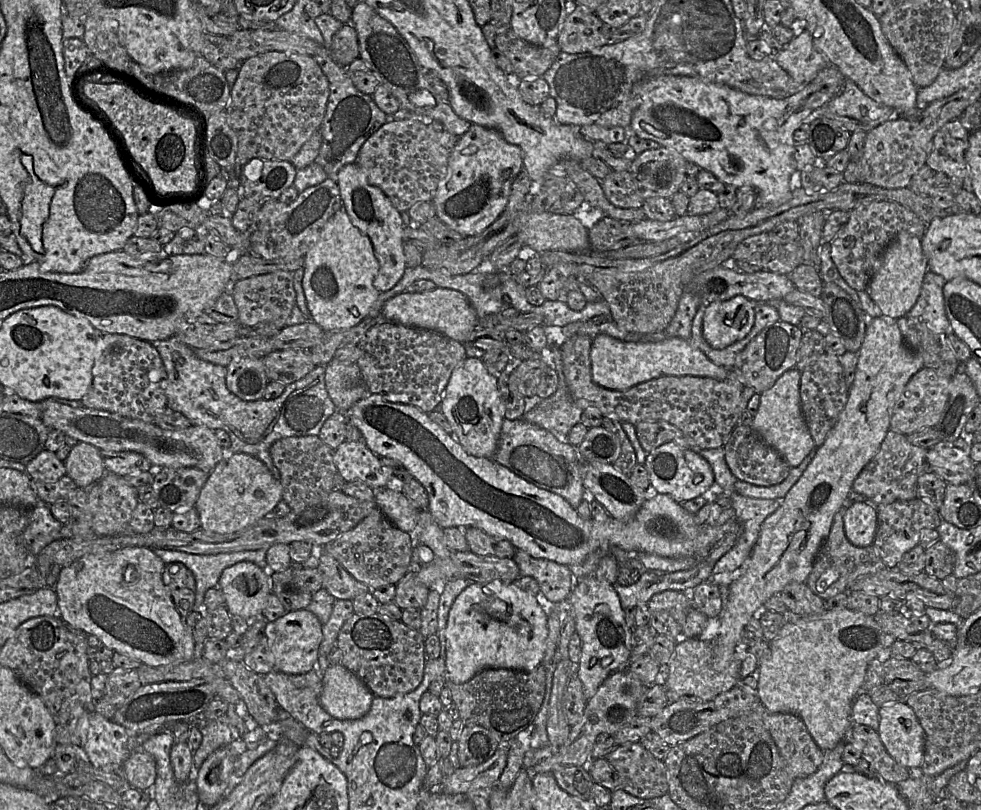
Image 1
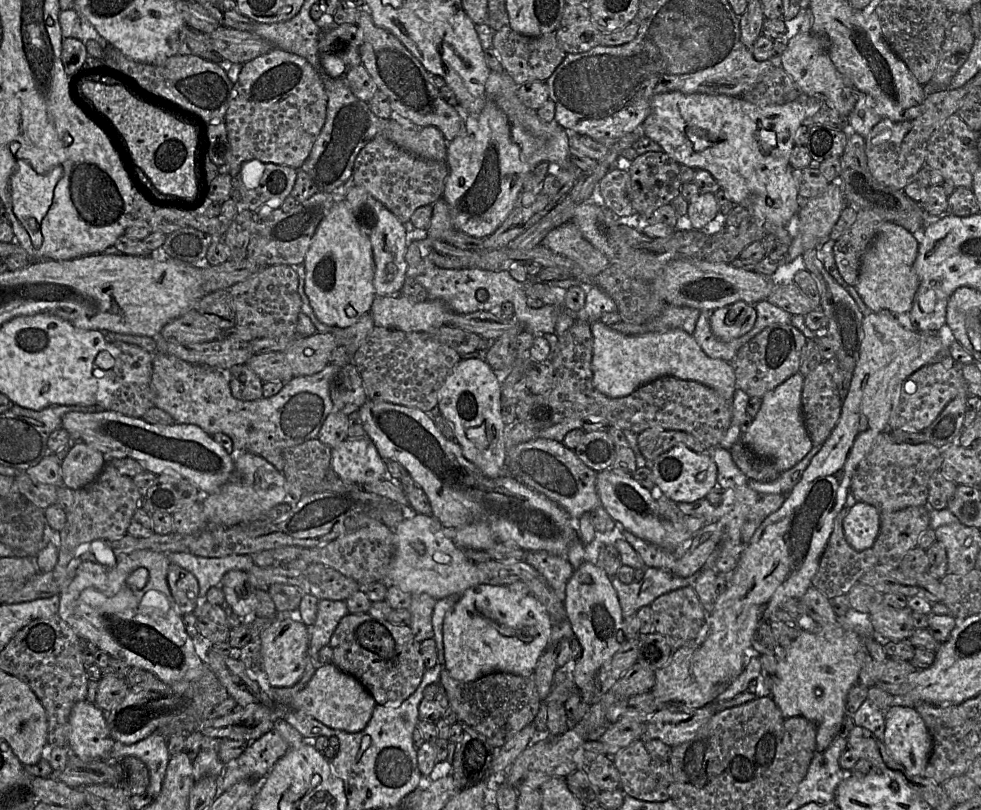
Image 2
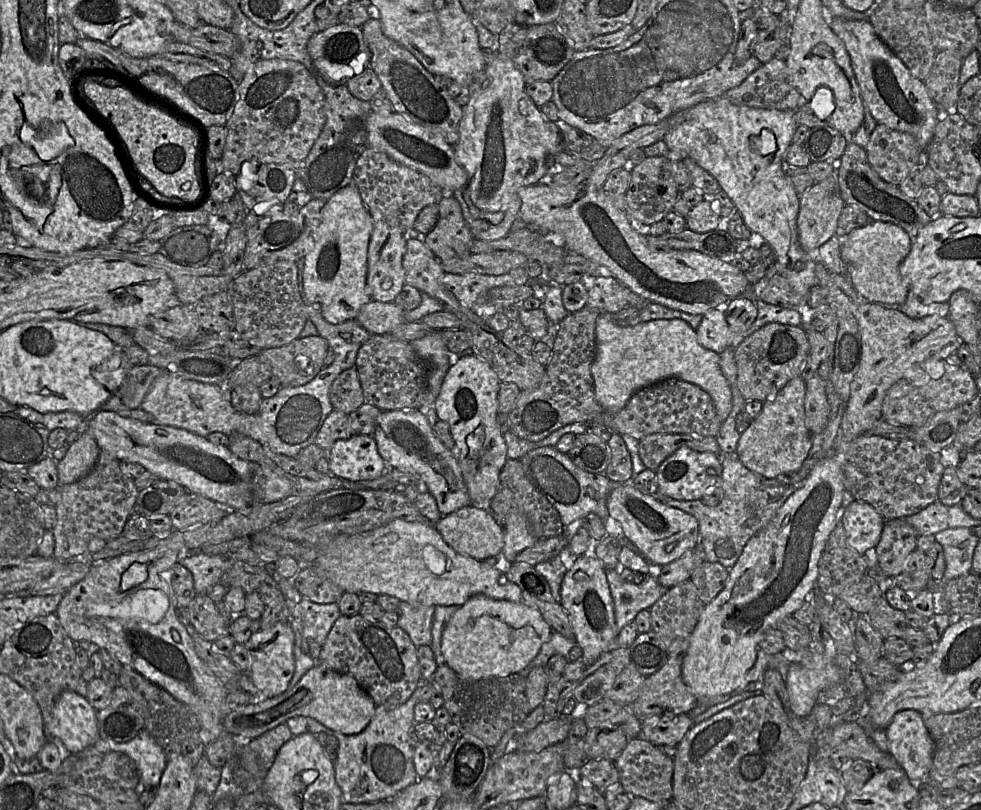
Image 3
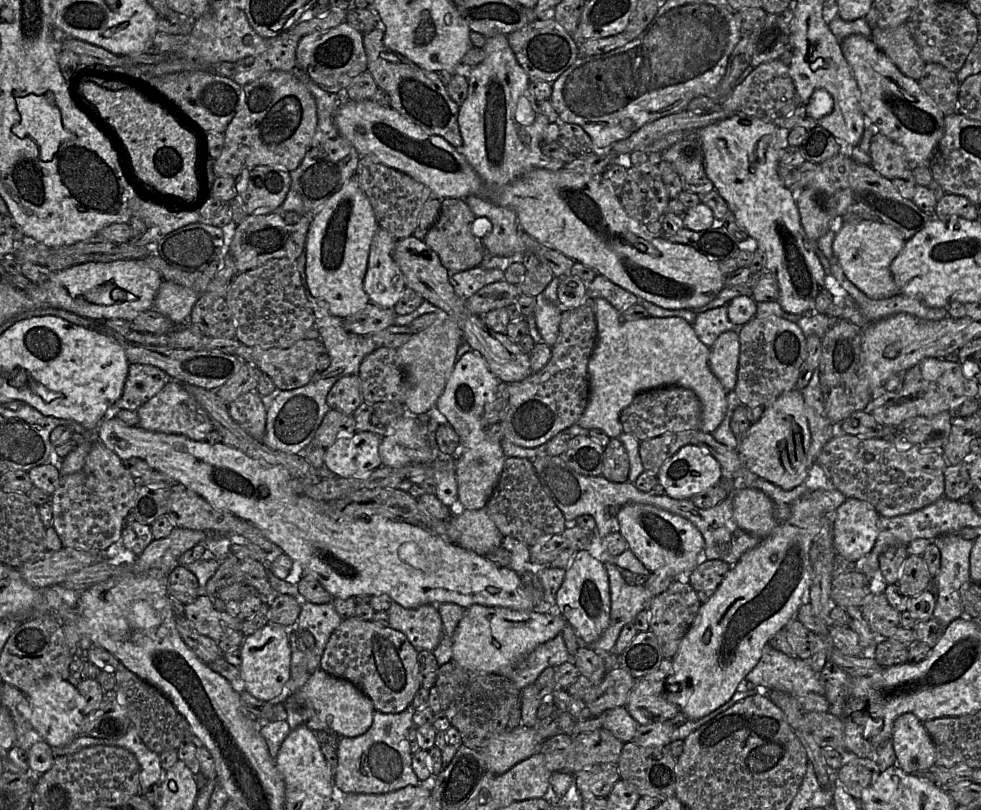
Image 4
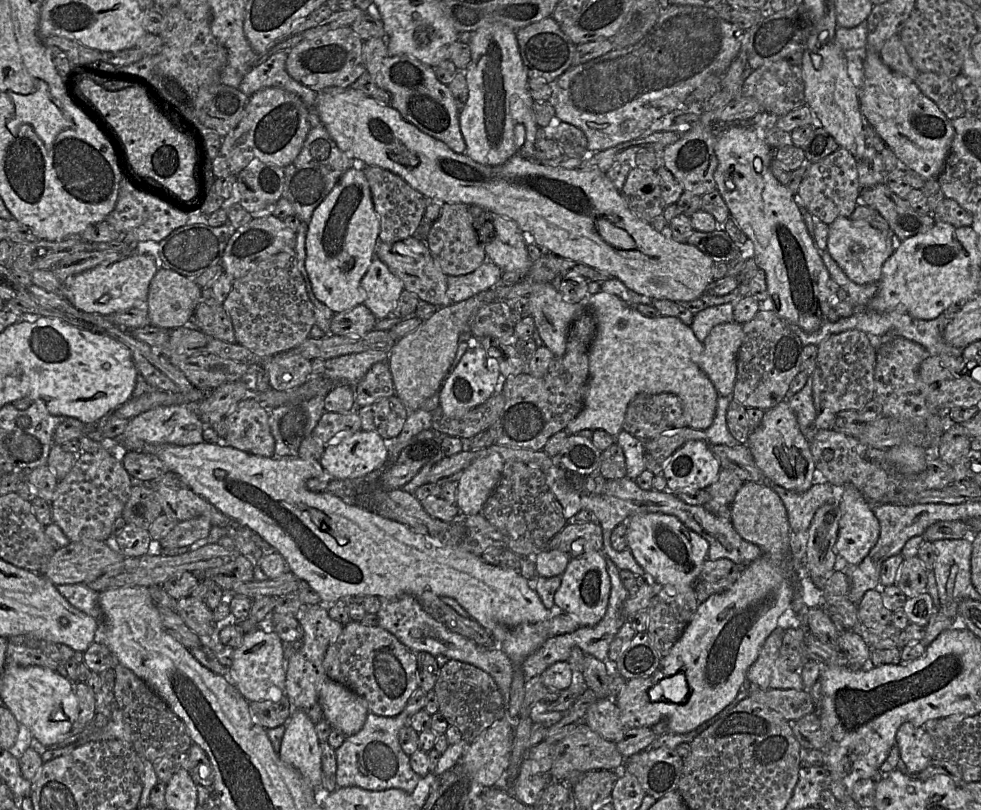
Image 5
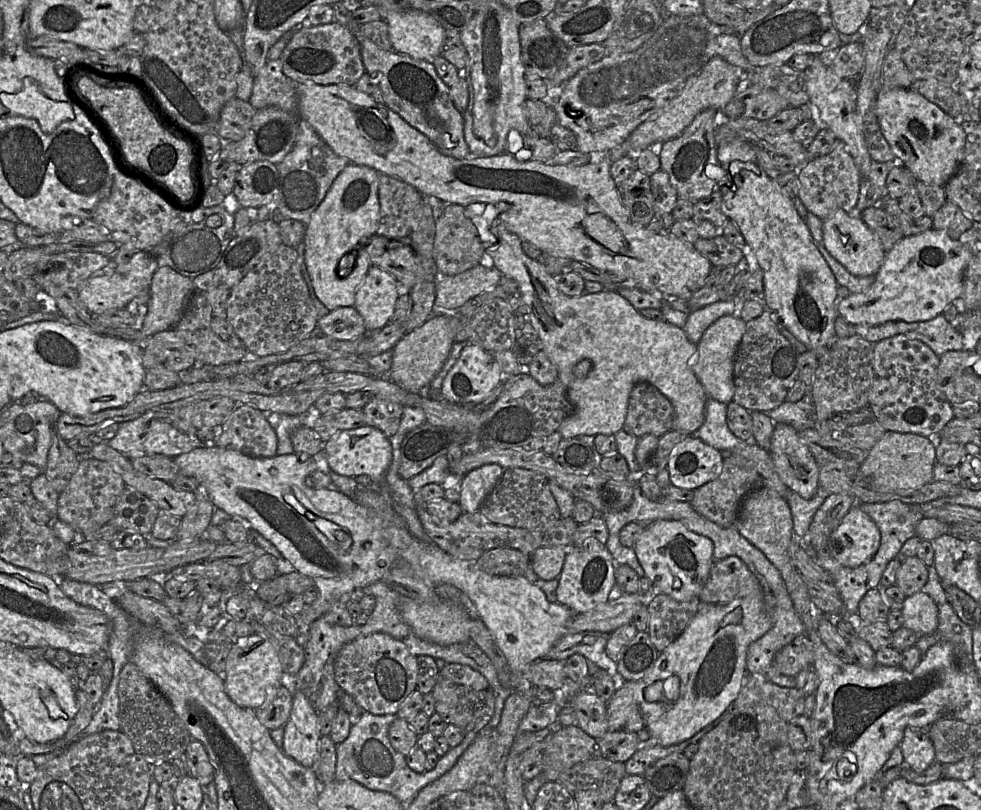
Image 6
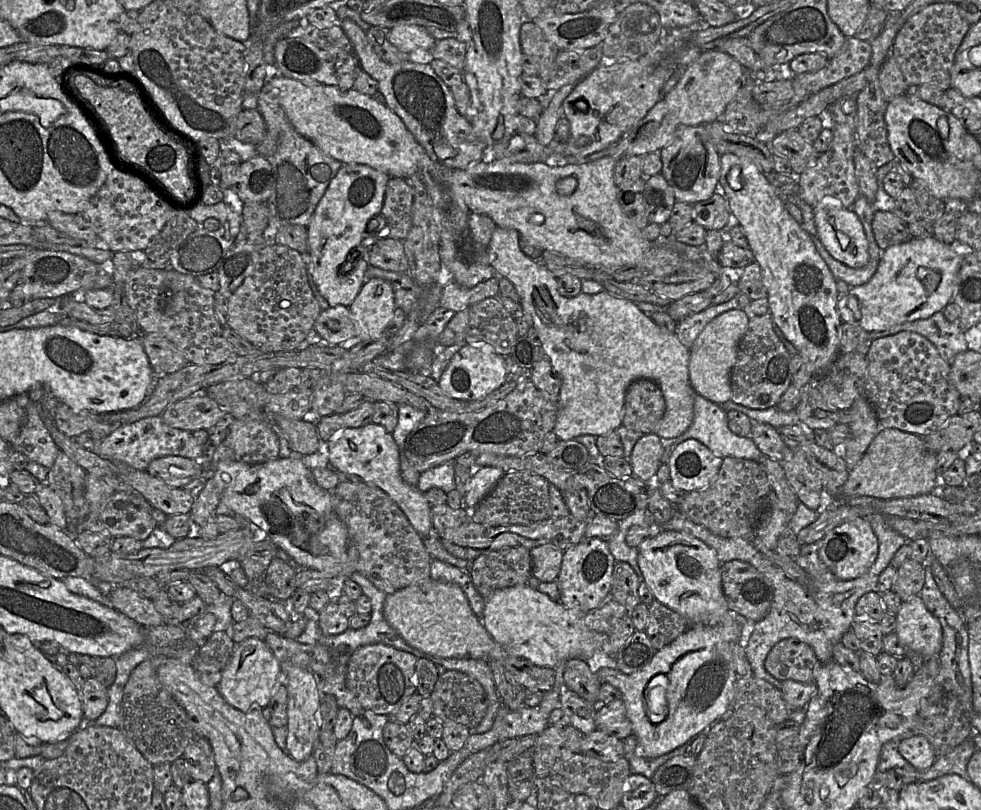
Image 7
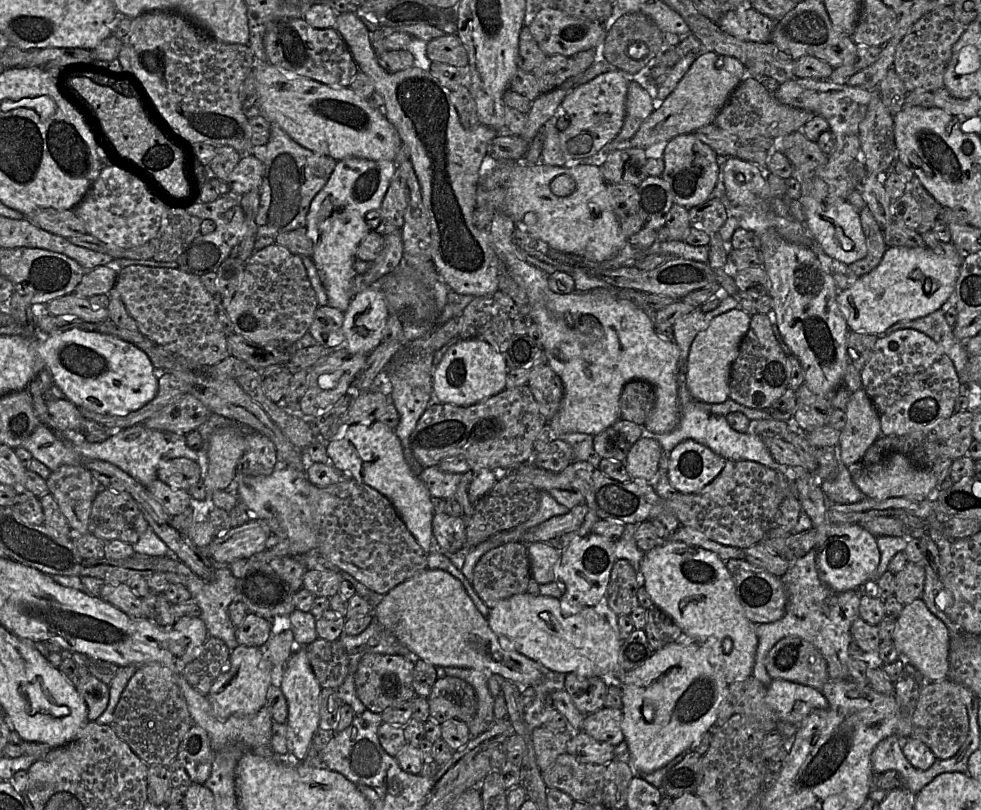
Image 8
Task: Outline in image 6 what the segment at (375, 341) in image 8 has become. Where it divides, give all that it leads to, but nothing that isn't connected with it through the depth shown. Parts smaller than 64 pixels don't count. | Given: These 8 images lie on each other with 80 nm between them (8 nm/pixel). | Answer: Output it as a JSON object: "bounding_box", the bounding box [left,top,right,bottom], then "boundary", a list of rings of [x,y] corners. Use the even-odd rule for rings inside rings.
{"bounding_box":[354,266,401,334],"boundary":[[[371,266],[368,274],[356,291],[354,304],[354,307],[364,320],[367,334],[374,330],[380,330],[391,322],[401,289],[401,285],[393,275],[377,266]]]}

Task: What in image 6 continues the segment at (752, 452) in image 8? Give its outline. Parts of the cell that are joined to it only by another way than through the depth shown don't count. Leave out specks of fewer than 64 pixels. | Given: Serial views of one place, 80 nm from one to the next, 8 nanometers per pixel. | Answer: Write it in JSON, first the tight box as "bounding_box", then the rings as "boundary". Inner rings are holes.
{"bounding_box":[690,398,748,454],"boundary":[[[711,398],[705,404],[704,422],[690,436],[699,438],[722,454],[730,453],[735,448],[744,448],[748,443],[737,438],[727,426],[727,405]]]}

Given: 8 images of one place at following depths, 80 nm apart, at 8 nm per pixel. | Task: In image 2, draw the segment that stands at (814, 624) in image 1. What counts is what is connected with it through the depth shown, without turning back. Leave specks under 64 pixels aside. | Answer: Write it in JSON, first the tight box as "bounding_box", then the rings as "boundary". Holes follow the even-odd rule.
{"bounding_box":[770,609,873,752],"boundary":[[[850,609],[844,617],[838,617],[837,626],[820,626],[817,632],[803,631],[786,649],[785,657],[778,662],[776,683],[770,697],[780,709],[783,717],[802,717],[816,725],[816,750],[822,752],[831,744],[840,730],[845,712],[846,700],[851,688],[859,682],[860,647],[866,636],[873,636],[868,615],[860,615]]]}

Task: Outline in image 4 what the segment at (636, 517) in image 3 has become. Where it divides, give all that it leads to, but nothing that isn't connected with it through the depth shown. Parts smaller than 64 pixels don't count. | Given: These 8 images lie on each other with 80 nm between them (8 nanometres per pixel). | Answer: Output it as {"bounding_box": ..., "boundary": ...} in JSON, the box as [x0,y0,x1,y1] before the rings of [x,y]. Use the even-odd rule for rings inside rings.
{"bounding_box":[617,504,704,576],"boundary":[[[627,504],[617,515],[620,533],[629,550],[651,572],[668,569],[675,576],[686,576],[696,568],[703,556],[704,539],[687,519],[647,504]]]}

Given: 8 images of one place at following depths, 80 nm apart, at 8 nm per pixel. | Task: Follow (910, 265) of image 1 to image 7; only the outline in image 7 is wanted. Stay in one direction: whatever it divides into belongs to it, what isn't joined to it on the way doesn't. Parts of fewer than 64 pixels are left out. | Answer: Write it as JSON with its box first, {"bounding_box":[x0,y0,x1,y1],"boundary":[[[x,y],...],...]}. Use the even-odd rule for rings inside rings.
{"bounding_box":[814,208,868,268],"boundary":[[[815,208],[814,215],[818,237],[834,259],[852,268],[868,263],[868,240],[853,208]]]}

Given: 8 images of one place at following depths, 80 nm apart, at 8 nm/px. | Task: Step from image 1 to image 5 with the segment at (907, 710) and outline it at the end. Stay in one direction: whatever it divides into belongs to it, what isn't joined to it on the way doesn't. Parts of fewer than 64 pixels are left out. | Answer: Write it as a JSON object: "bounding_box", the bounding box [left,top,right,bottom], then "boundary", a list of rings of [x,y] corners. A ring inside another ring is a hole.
{"bounding_box":[896,723,934,776],"boundary":[[[903,723],[896,733],[900,753],[899,769],[912,776],[922,772],[934,759],[934,741],[923,727]]]}

